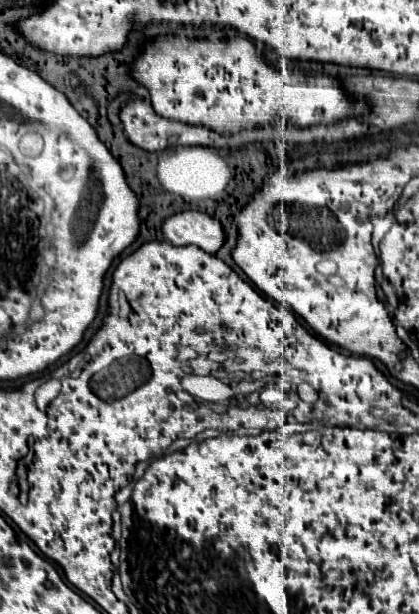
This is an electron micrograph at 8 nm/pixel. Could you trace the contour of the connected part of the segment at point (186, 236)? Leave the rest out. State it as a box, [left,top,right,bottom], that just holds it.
[161,211,225,253]

